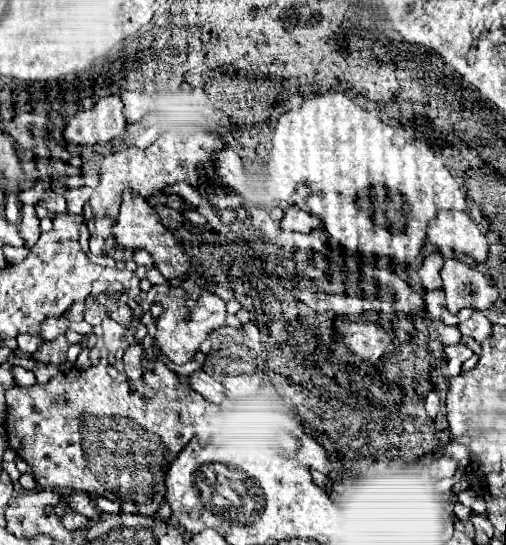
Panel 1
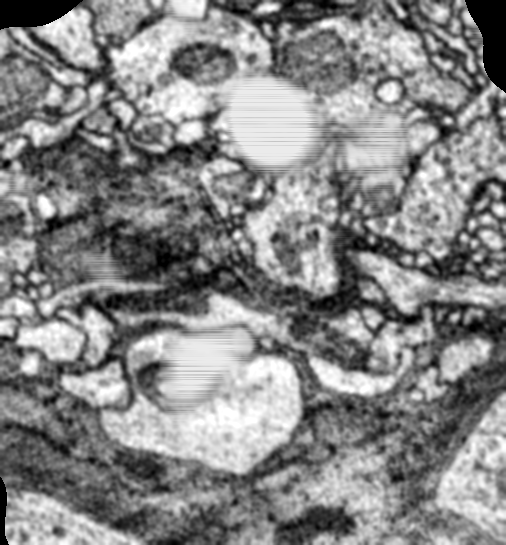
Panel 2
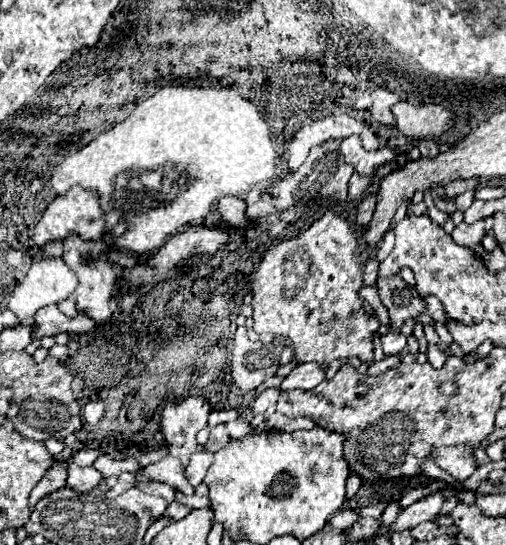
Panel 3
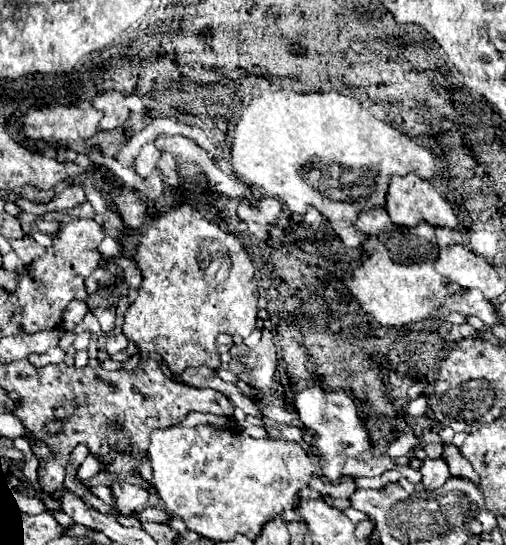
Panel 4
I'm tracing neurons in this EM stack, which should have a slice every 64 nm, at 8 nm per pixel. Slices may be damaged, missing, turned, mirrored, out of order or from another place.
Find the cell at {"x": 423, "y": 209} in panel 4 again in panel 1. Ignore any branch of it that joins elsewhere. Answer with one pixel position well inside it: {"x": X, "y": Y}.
{"x": 457, "y": 231}

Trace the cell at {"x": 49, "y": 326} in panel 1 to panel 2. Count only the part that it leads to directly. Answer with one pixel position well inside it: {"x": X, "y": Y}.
{"x": 423, "y": 134}

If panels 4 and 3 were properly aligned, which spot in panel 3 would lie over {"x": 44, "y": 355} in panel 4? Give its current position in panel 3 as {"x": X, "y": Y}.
{"x": 470, "y": 345}

